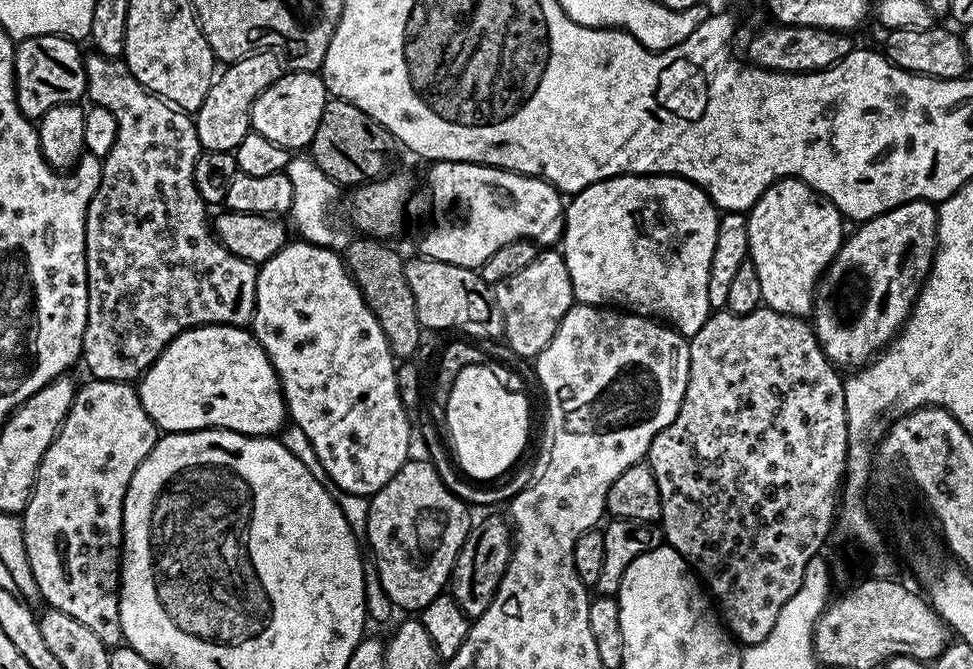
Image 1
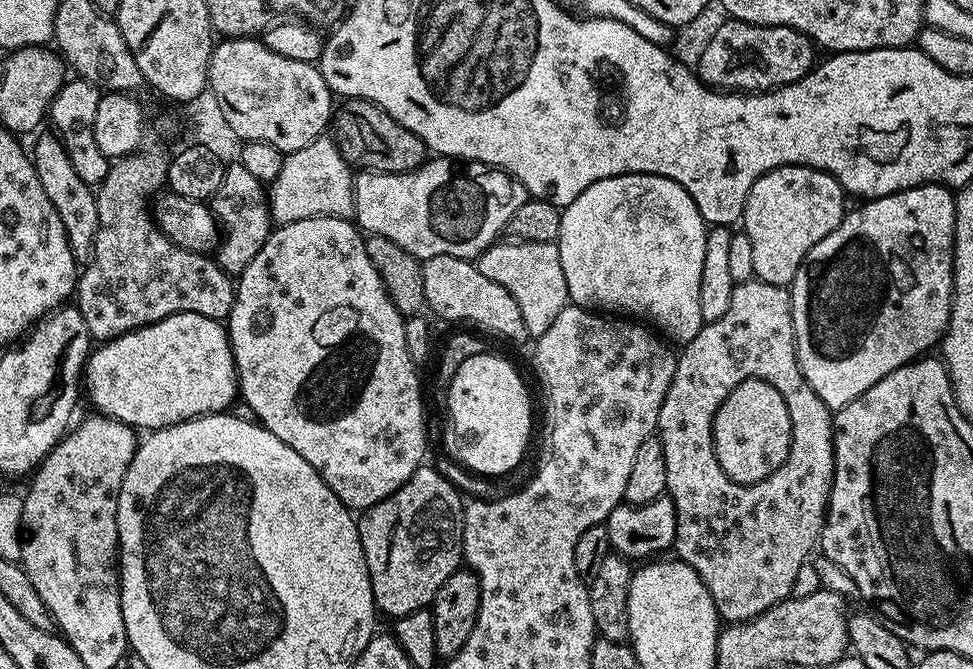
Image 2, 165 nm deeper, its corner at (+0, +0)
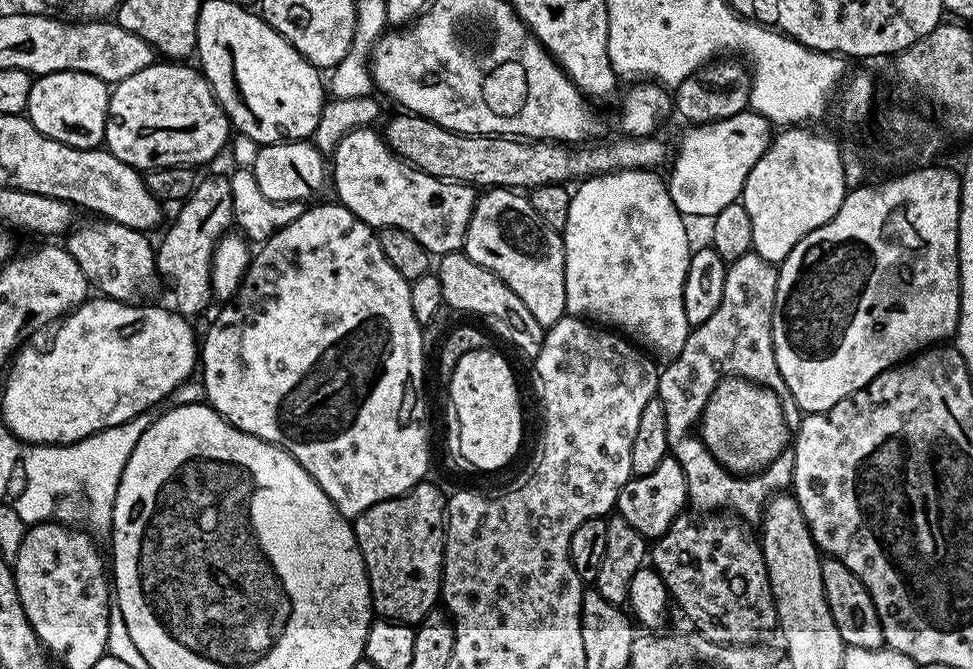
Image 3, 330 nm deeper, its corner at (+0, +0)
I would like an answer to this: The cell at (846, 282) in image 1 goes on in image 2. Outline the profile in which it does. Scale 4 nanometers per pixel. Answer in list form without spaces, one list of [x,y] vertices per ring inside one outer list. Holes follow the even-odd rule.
[[[923,184],[917,188],[907,188],[889,196],[879,196],[877,200],[864,200],[861,205],[861,208],[856,208],[853,212],[851,209],[837,228],[830,230],[830,234],[826,234],[826,238],[822,238],[810,249],[790,285],[796,361],[806,382],[814,390],[814,394],[818,394],[818,398],[822,398],[822,402],[830,410],[854,402],[854,398],[858,398],[863,392],[870,390],[870,386],[874,386],[874,382],[886,378],[886,374],[931,353],[932,347],[935,344],[937,347],[943,341],[944,334],[948,331],[948,320],[952,316],[954,291],[952,270],[956,246],[956,196],[953,189],[946,188],[942,184]]]

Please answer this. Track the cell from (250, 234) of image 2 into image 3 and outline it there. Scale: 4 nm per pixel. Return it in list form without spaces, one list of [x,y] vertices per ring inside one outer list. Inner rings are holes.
[[[208,174],[204,180],[197,179],[196,188],[188,196],[187,200],[179,205],[180,213],[176,216],[176,221],[163,229],[164,237],[160,244],[155,245],[156,250],[156,270],[161,277],[164,276],[172,283],[172,296],[176,299],[174,303],[175,311],[185,318],[200,316],[208,308],[208,303],[213,303],[212,294],[212,255],[218,246],[218,242],[233,227],[234,221],[234,199],[231,193],[231,182],[227,175]]]

